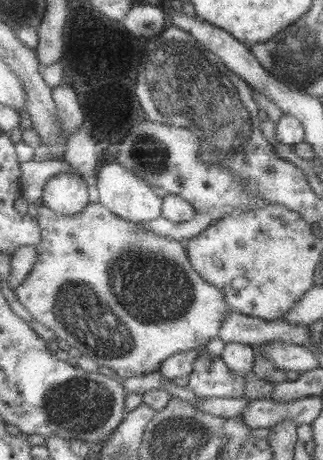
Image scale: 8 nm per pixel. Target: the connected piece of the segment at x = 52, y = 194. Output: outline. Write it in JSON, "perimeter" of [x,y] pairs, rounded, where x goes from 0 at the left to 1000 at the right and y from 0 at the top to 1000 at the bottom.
{"perimeter":[[[183,376],[139,404],[130,441],[183,465],[238,465],[282,441],[276,402],[245,378]]]}

